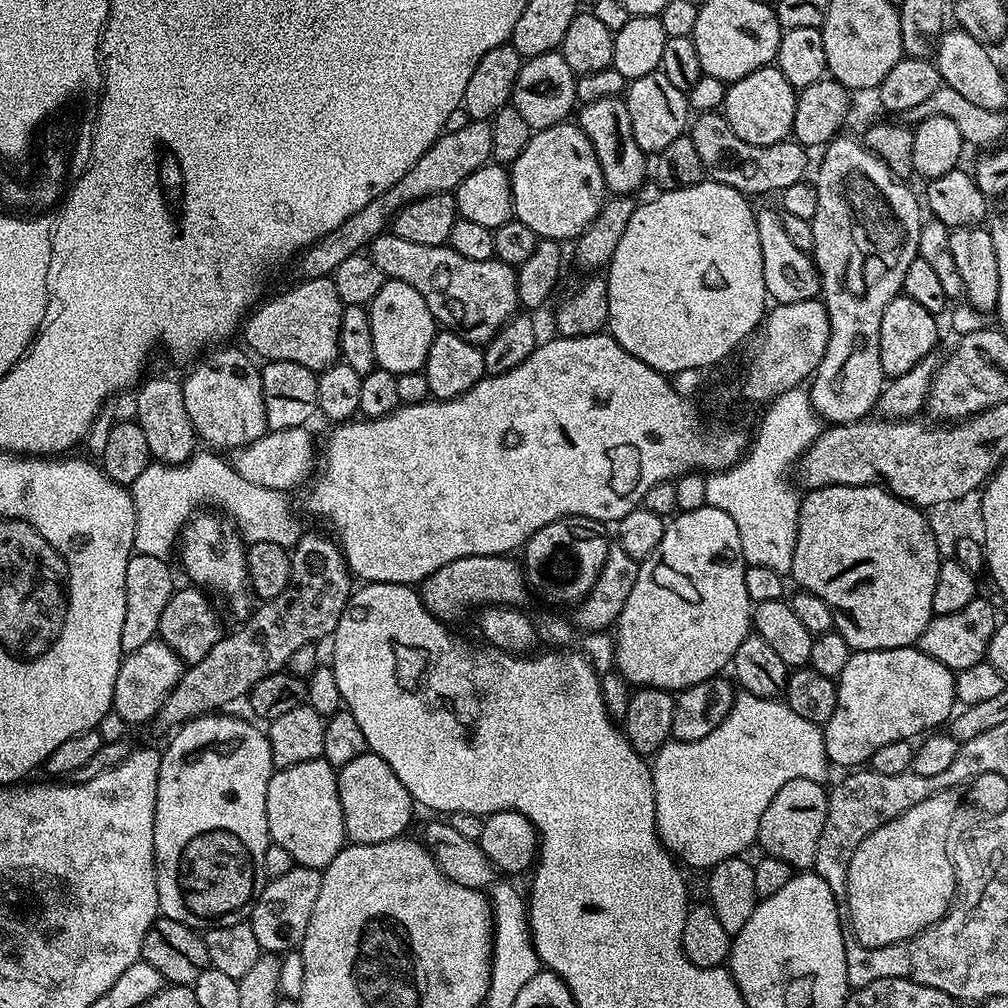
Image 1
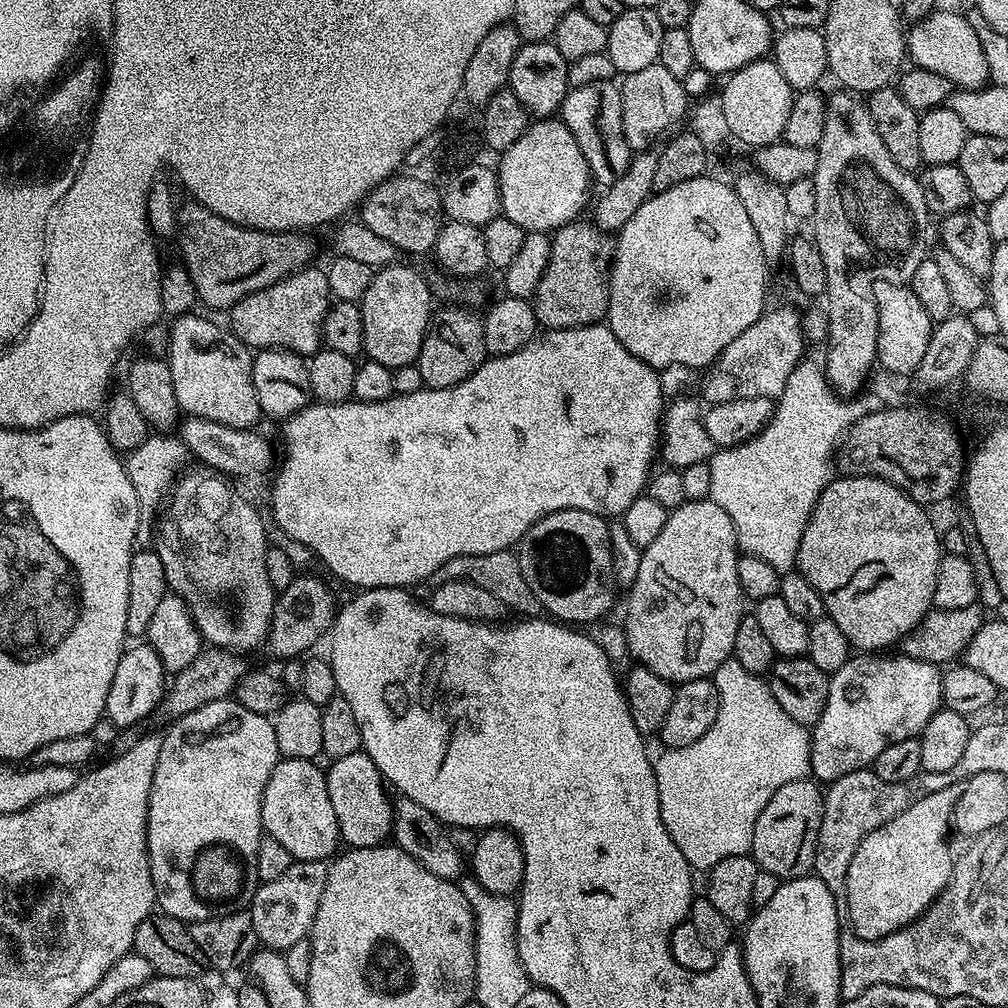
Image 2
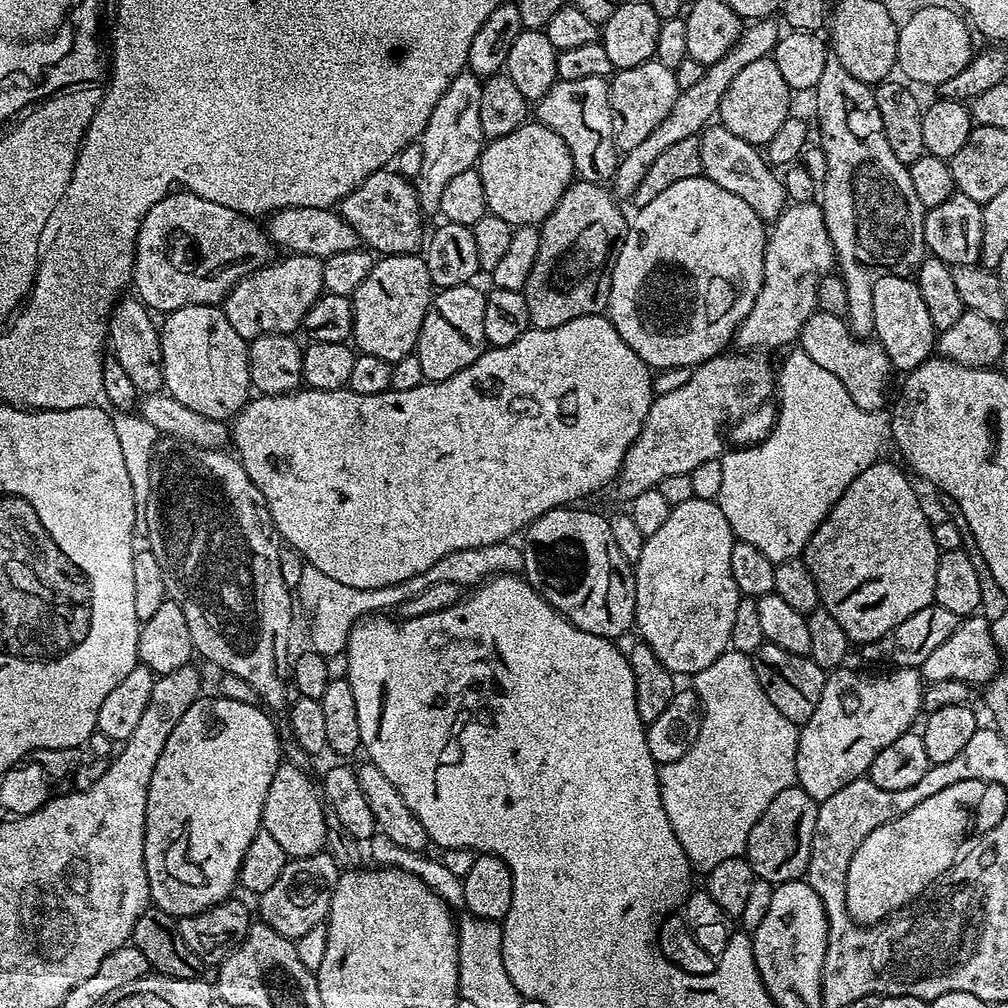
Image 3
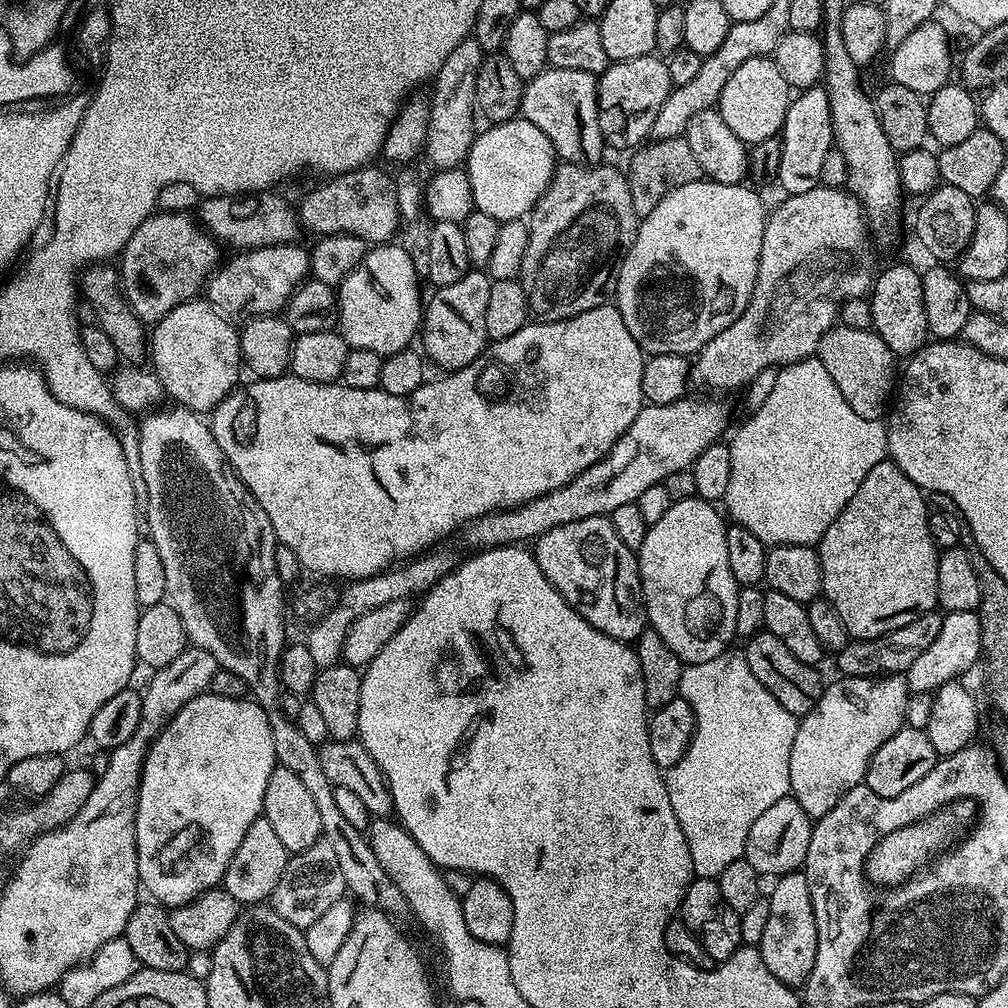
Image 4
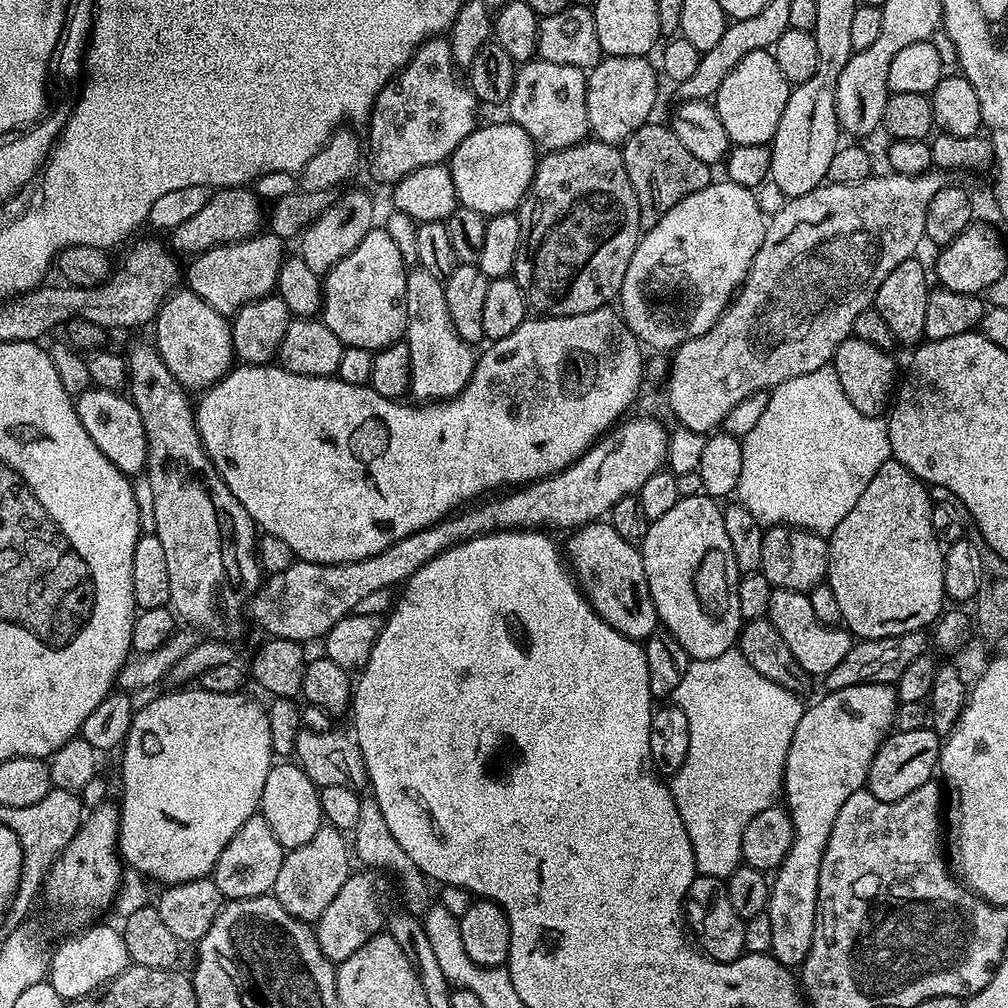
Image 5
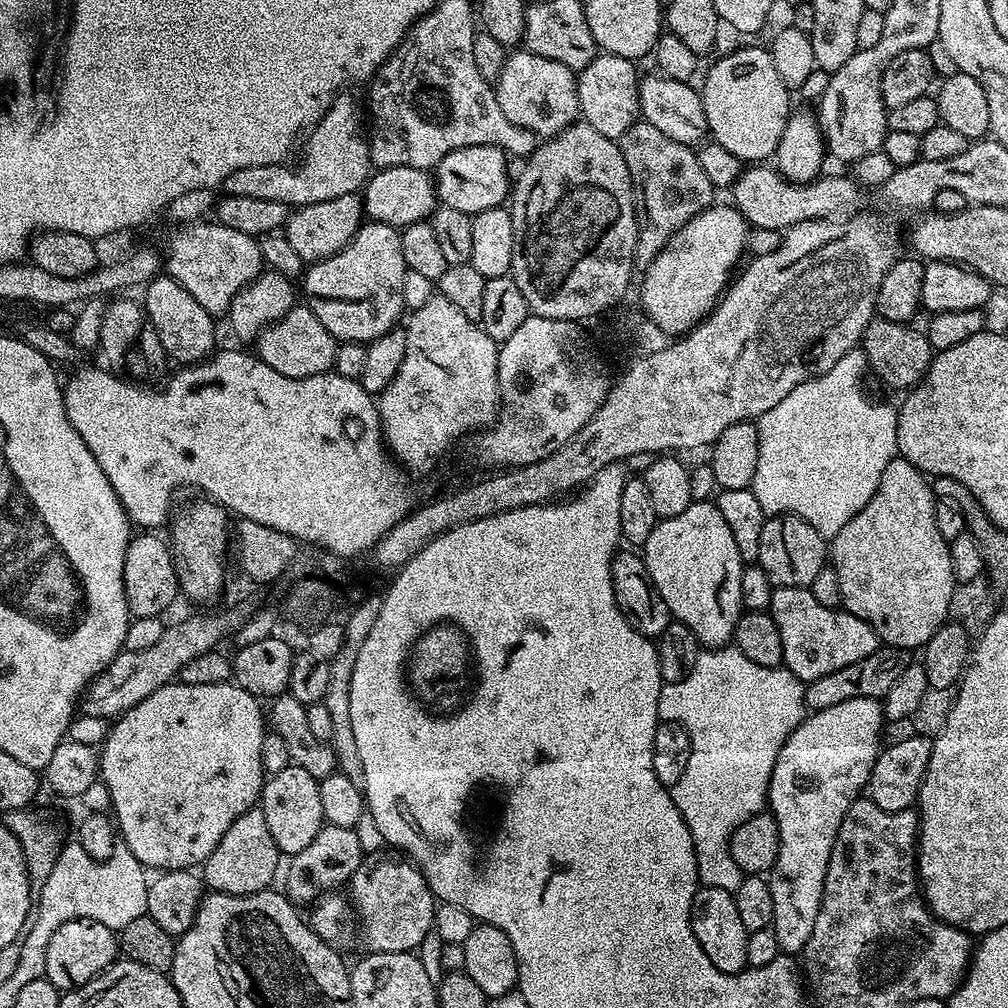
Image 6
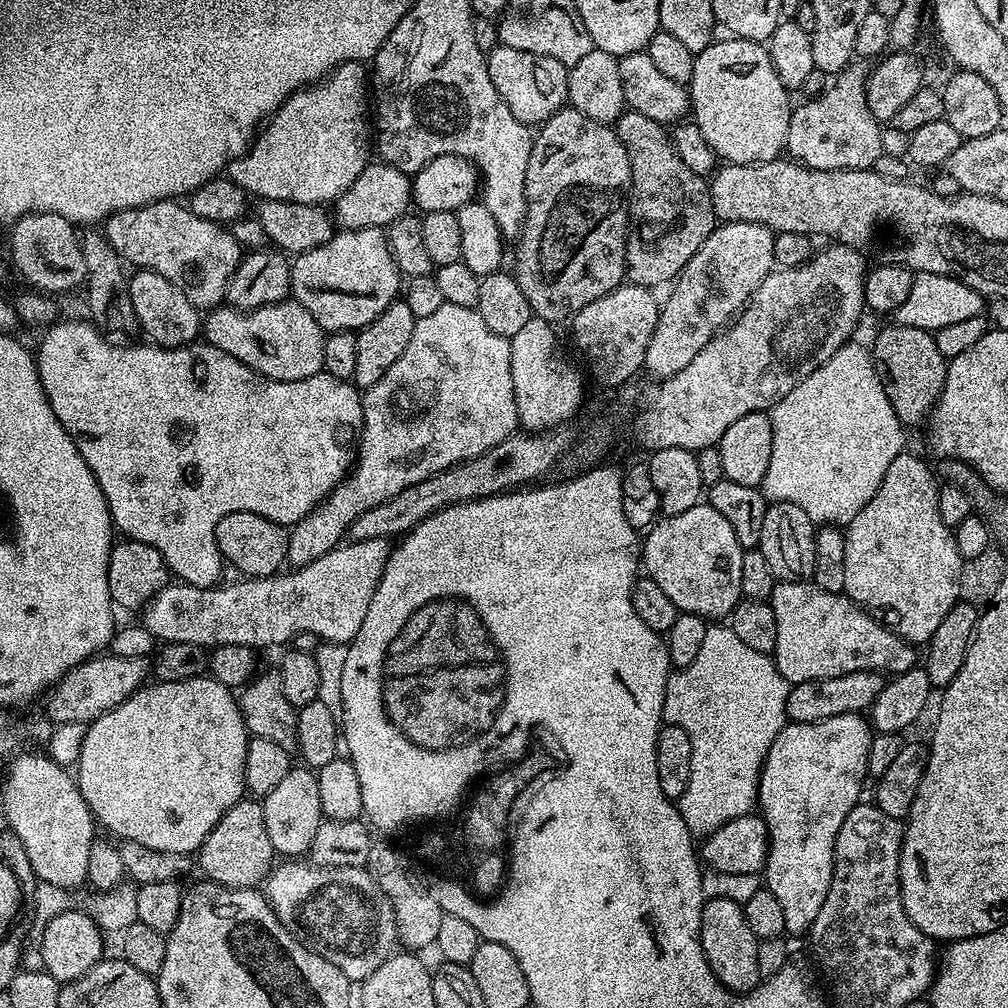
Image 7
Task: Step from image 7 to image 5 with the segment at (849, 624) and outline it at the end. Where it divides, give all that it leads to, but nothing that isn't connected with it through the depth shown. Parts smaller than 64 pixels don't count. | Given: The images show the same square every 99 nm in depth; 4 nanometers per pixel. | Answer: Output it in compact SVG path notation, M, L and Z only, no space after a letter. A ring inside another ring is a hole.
M773 588L770 594L770 610L766 618L774 626L774 630L782 634L782 639L794 654L798 666L802 666L802 670L806 670L812 678L828 676L830 670L834 670L834 666L838 666L838 662L842 662L842 658L850 654L854 643L854 637L847 628L818 622L806 592Z

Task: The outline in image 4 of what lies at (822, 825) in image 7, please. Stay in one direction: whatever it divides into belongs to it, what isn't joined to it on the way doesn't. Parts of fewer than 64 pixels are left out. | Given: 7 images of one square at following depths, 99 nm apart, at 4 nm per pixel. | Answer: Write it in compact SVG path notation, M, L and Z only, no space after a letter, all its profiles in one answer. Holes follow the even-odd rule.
M881 674L875 678L871 676L846 676L836 678L836 681L829 683L824 689L822 698L818 702L818 706L814 706L814 710L810 710L810 714L799 717L796 733L794 734L794 746L790 750L790 786L792 787L791 795L800 803L802 810L806 810L806 814L813 818L818 818L822 814L826 814L826 810L834 810L834 806L843 798L852 788L864 783L864 775L868 769L870 758L874 758L874 754L878 750L878 746L882 746L882 742L890 742L890 738L894 738L894 734L898 734L898 730L905 727L904 719L906 718L906 702L909 698L908 681L900 674ZM803 871L781 876L773 884L776 885L772 888L772 896L767 897L770 919L758 947L762 962L766 962L770 974L774 974L778 982L800 986L814 970L814 954L818 954L818 930L810 902L810 886L806 886Z

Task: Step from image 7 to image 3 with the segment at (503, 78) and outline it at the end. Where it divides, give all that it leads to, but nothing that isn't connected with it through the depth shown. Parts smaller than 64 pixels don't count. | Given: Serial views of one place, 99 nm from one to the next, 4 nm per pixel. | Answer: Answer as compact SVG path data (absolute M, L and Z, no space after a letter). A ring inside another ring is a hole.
M605 78L557 79L556 85L539 100L534 108L535 119L539 123L545 124L550 130L554 130L554 134L558 134L558 138L562 138L562 142L566 142L566 150L570 150L575 175L579 179L603 185L607 185L611 181L618 163L618 149L614 138L608 86L609 81Z

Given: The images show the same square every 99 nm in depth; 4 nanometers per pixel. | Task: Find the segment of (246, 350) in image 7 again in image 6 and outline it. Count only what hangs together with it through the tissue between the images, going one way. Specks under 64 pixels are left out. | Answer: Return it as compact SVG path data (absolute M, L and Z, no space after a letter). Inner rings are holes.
M297 306L290 310L278 322L274 322L255 341L254 348L262 362L278 374L286 374L286 378L310 378L317 376L332 368L332 363L336 357L336 337L318 322L318 318L306 306Z

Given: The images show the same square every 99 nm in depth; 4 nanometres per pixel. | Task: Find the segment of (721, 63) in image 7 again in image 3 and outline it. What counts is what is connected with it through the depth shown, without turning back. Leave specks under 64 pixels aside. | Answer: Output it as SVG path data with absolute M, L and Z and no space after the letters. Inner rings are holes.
M772 59L753 62L734 77L734 82L730 82L726 94L722 94L719 123L723 124L726 130L730 130L730 134L738 134L742 142L767 146L770 138L774 138L778 126L782 126L782 122L786 122L790 114L788 96L790 97L790 89Z

